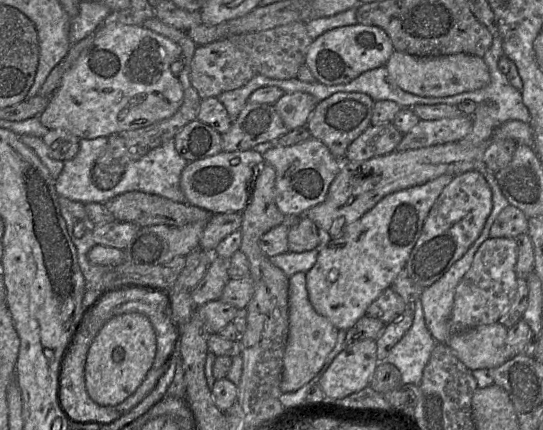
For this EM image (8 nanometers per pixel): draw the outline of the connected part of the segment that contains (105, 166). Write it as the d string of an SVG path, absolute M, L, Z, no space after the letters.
M156 17L146 19L141 26L180 46L184 66L177 78L184 92L183 103L173 116L149 126L117 132L107 137L80 139L79 152L73 159L64 162L62 172L55 181L60 196L83 204L104 203L126 192L141 191L163 196L175 202L188 203L181 189L180 179L183 169L189 162L177 152L174 137L186 124L197 119L202 102L190 81L191 63L197 44L186 32L168 26Z

